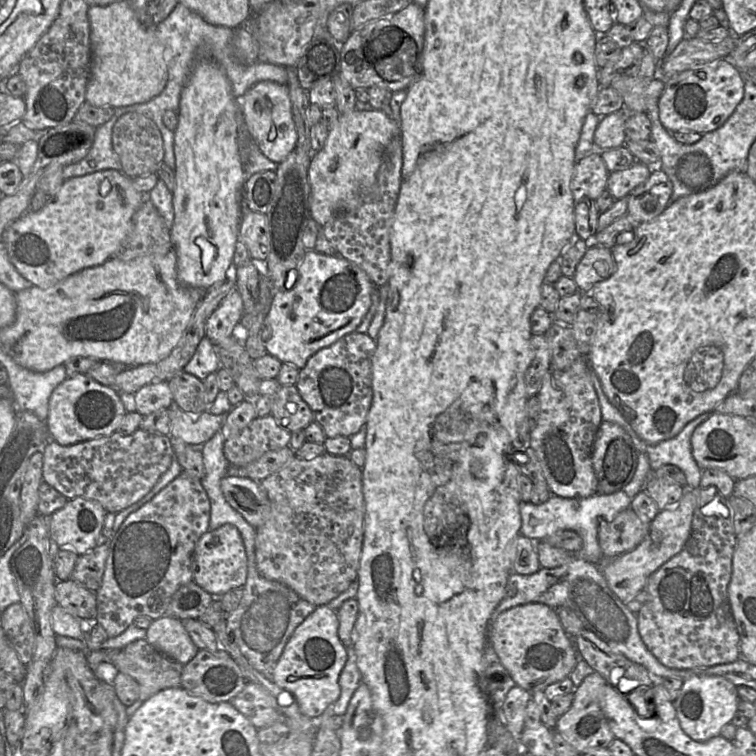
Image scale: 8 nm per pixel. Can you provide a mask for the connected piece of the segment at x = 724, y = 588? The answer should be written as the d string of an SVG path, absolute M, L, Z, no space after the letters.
M715 486L698 489L690 536L684 548L649 577L644 589L647 601L636 613L644 644L664 666L694 669L740 658L740 638L728 596L736 544L729 499Z

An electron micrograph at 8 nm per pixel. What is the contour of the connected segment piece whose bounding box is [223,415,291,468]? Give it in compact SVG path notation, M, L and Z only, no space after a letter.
M272 415L257 417L237 436L225 440L224 455L231 466L243 468L268 451L275 451L289 446L290 439L291 432L282 428Z

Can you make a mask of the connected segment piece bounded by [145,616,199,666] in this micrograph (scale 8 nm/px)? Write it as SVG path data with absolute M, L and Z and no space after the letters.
M163 616L152 620L146 629L149 644L168 658L187 664L198 652L181 621L173 616Z

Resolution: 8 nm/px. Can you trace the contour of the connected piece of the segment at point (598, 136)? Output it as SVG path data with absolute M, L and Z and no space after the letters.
M615 112L600 118L594 133L594 143L597 150L615 149L625 146L626 112Z

